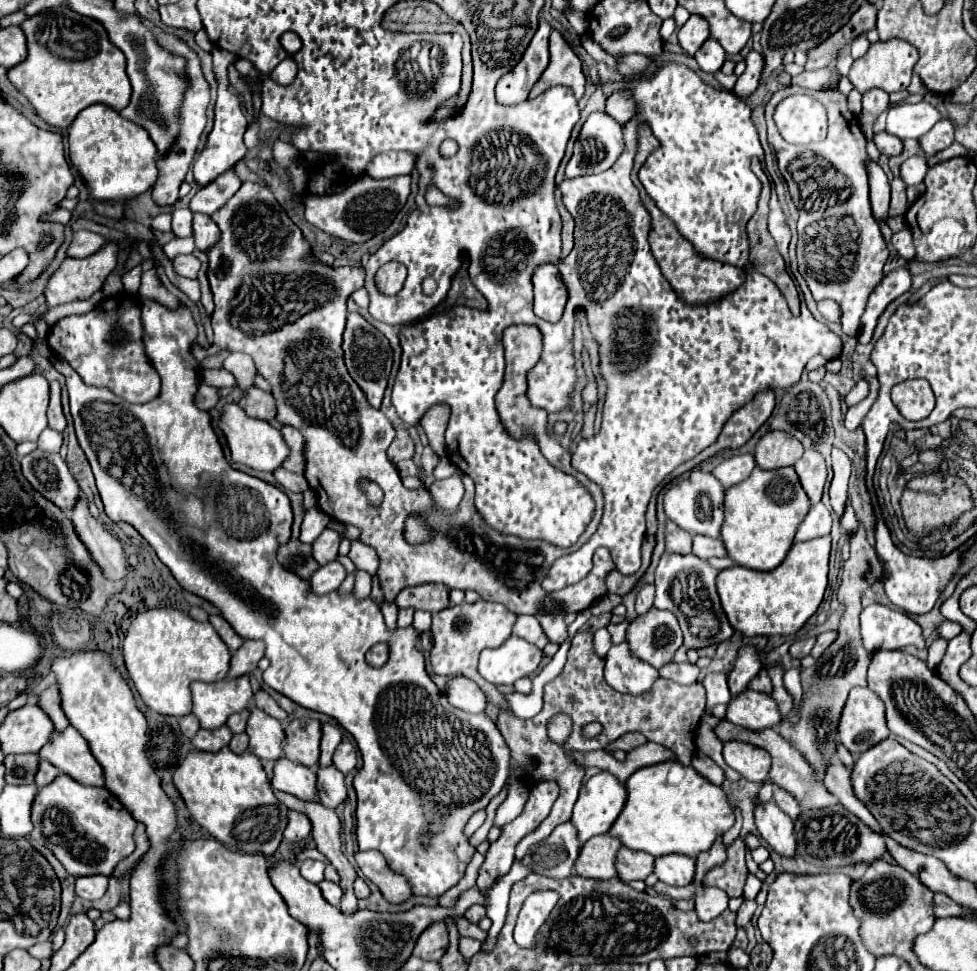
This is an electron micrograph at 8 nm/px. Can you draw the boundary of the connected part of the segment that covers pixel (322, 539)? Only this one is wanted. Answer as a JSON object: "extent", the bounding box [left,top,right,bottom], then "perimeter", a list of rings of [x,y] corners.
{"extent":[312,528,342,566],"perimeter":[[[326,528],[316,538],[316,542],[312,544],[312,548],[314,548],[314,558],[316,558],[316,562],[320,566],[324,566],[324,564],[328,564],[328,562],[332,562],[332,560],[338,558],[340,540],[342,540],[342,536],[336,530],[330,530],[330,528]]]}

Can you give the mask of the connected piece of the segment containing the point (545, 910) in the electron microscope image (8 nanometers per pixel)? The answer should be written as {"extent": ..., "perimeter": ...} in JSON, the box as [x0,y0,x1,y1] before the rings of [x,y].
{"extent":[514,890,560,948],"perimeter":[[[536,890],[532,892],[532,896],[526,898],[514,928],[516,944],[520,944],[522,948],[536,946],[536,932],[548,920],[548,914],[558,900],[560,894],[554,890]]]}

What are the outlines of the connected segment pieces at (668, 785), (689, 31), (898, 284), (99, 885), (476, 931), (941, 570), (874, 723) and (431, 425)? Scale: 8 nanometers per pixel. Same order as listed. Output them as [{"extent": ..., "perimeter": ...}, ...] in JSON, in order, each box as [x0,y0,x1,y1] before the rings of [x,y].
[{"extent":[610,760,734,858],"perimeter":[[[676,760],[660,762],[654,766],[644,766],[636,770],[626,780],[628,790],[628,802],[610,828],[610,834],[618,836],[622,844],[630,850],[647,852],[658,858],[667,854],[686,854],[686,856],[698,856],[700,852],[706,852],[712,848],[714,840],[722,836],[726,830],[734,824],[734,808],[728,802],[724,790],[712,782],[708,782],[704,776],[700,776],[692,766],[682,766]]]},{"extent":[678,16,710,56],"perimeter":[[[690,16],[690,20],[678,30],[678,40],[680,46],[694,56],[696,50],[700,50],[700,46],[710,38],[710,30],[708,30],[708,22],[700,16]]]},{"extent":[858,268,912,344],"perimeter":[[[896,268],[892,270],[880,284],[878,288],[870,294],[870,300],[868,300],[868,308],[862,316],[862,328],[860,328],[860,334],[858,334],[858,342],[860,344],[868,344],[872,340],[872,334],[874,334],[874,328],[878,324],[878,318],[882,316],[882,312],[886,310],[886,306],[890,302],[894,302],[896,298],[900,298],[904,292],[910,290],[912,282],[906,282],[906,268]]]},{"extent":[76,876,108,900],"perimeter":[[[80,876],[76,878],[76,896],[84,898],[84,900],[98,900],[104,896],[108,888],[108,878],[104,876]]]},{"extent":[456,916,486,942],"perimeter":[[[458,916],[458,918],[456,918],[456,926],[458,926],[460,936],[472,936],[472,938],[478,938],[480,942],[486,940],[486,932],[480,930],[476,924],[468,922],[464,916]]]},{"extent":[874,520,960,614],"perimeter":[[[876,520],[874,524],[874,536],[876,536],[876,554],[880,558],[880,562],[884,564],[884,590],[886,596],[892,600],[894,606],[902,608],[904,612],[914,612],[914,614],[922,614],[922,612],[930,612],[934,608],[934,604],[938,602],[940,594],[944,592],[946,584],[954,578],[954,574],[960,568],[960,550],[952,552],[950,556],[938,558],[938,560],[924,560],[924,558],[912,558],[912,556],[904,556],[902,552],[898,552],[894,546],[890,548],[890,538],[878,538],[878,534],[884,534],[884,522]]]},{"extent":[838,686,890,756],"perimeter":[[[860,686],[852,688],[838,726],[840,742],[852,756],[860,756],[890,736],[884,712],[884,702],[876,692]]]},{"extent":[420,404,450,456],"perimeter":[[[436,404],[432,408],[428,408],[428,412],[424,414],[424,418],[420,420],[420,426],[424,428],[432,450],[438,456],[444,456],[446,448],[444,448],[444,432],[446,432],[446,424],[450,418],[450,410],[444,404]]]}]

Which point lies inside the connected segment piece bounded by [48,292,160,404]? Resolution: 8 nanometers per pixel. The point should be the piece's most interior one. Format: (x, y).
(84, 341)

